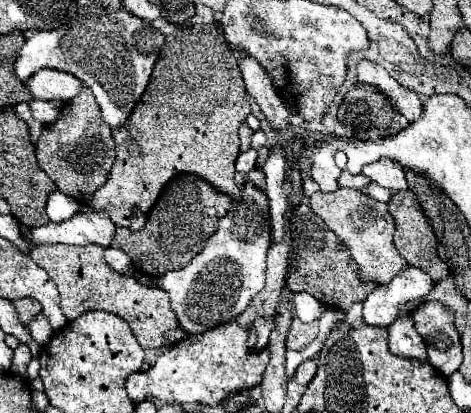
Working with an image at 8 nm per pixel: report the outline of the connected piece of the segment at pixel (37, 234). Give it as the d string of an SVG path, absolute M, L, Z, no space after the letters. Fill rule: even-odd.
M90 210L72 216L64 222L48 222L46 226L32 228L28 232L28 242L38 244L98 244L108 248L114 236L114 222L104 210Z

